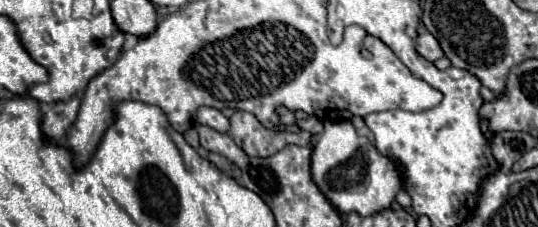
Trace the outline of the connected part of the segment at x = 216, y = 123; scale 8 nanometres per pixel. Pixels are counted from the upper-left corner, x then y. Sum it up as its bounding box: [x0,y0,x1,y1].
[195,106,229,132]

